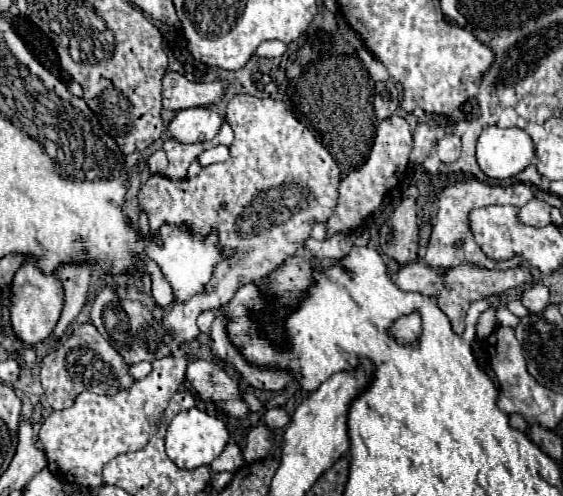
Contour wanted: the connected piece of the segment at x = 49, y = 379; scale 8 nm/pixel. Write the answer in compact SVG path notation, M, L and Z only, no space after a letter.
M92 323L76 327L76 331L72 331L72 335L60 345L60 349L44 357L44 361L40 363L40 377L52 409L70 407L74 397L82 391L114 395L116 391L134 383L134 379L128 375L128 365L122 361L118 351L110 347L110 343L98 333L98 329L94 329Z

